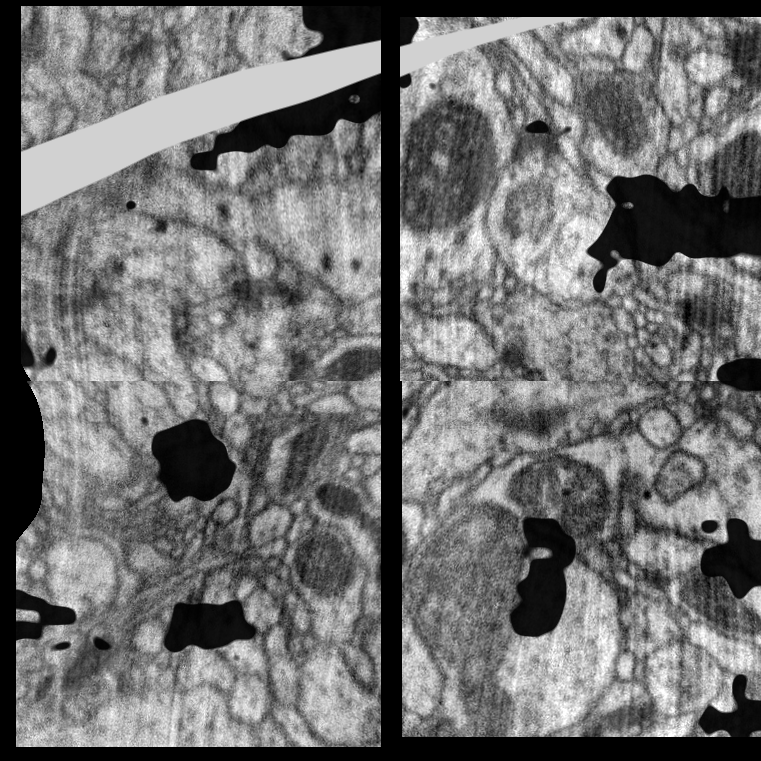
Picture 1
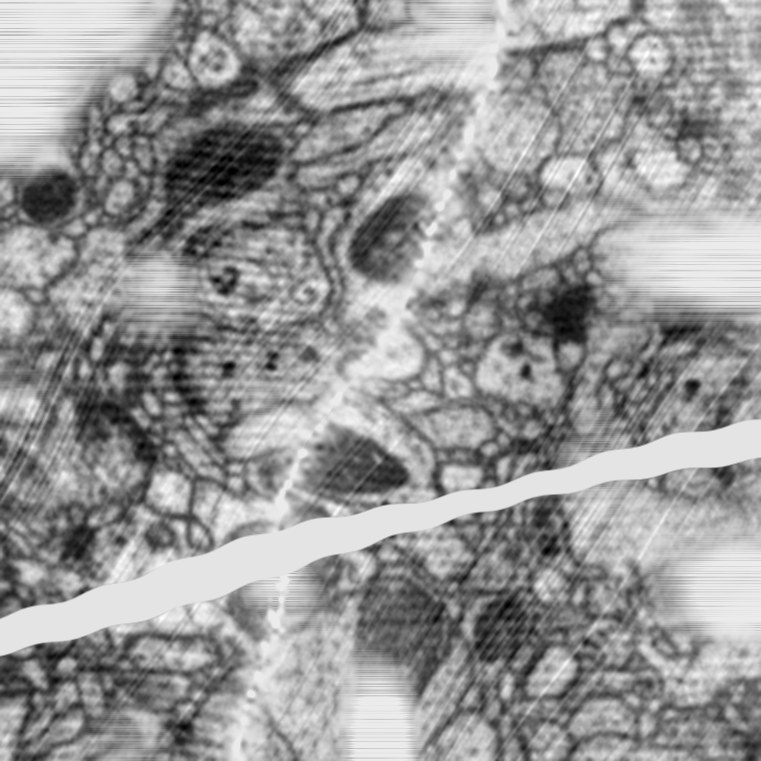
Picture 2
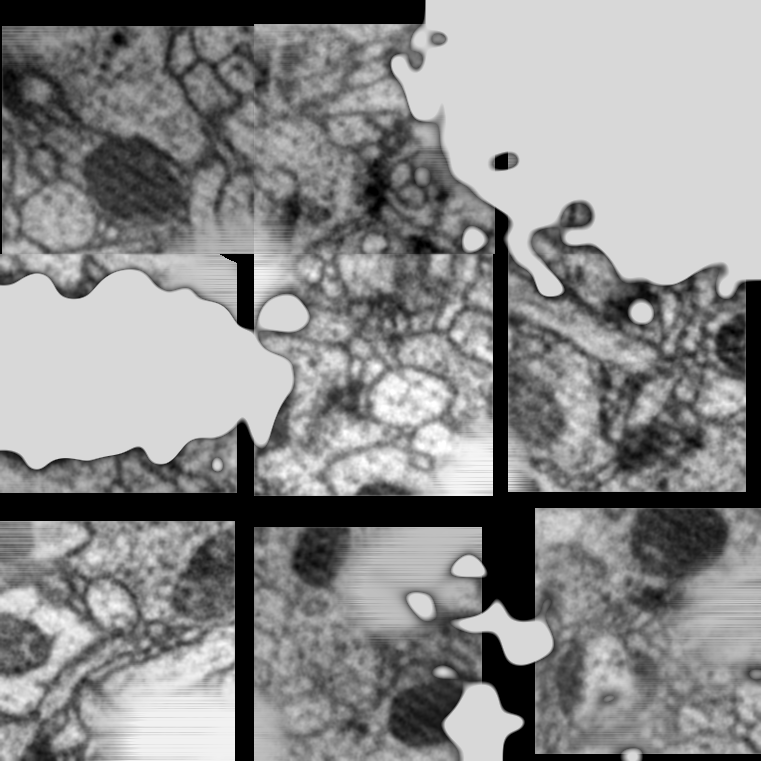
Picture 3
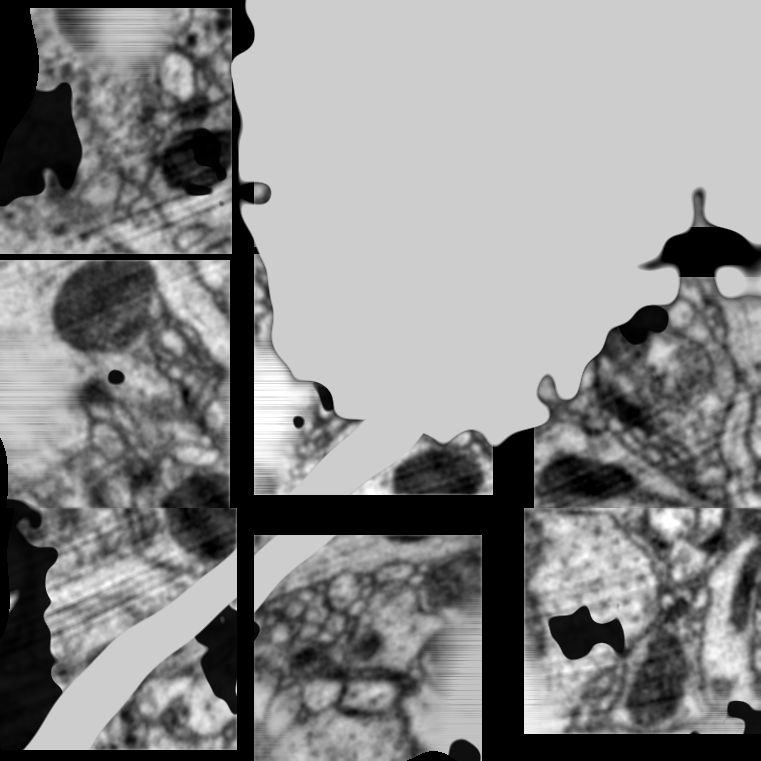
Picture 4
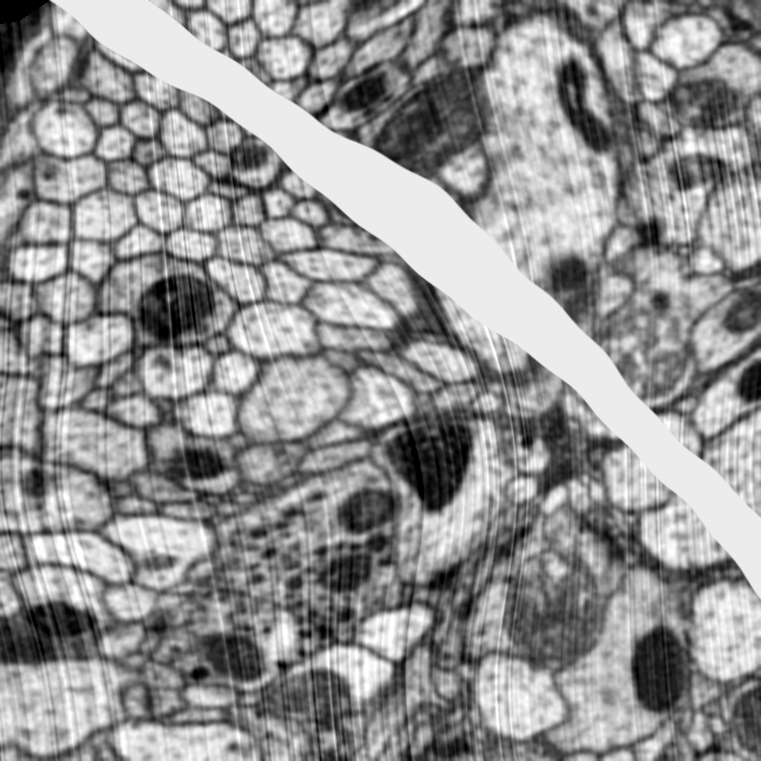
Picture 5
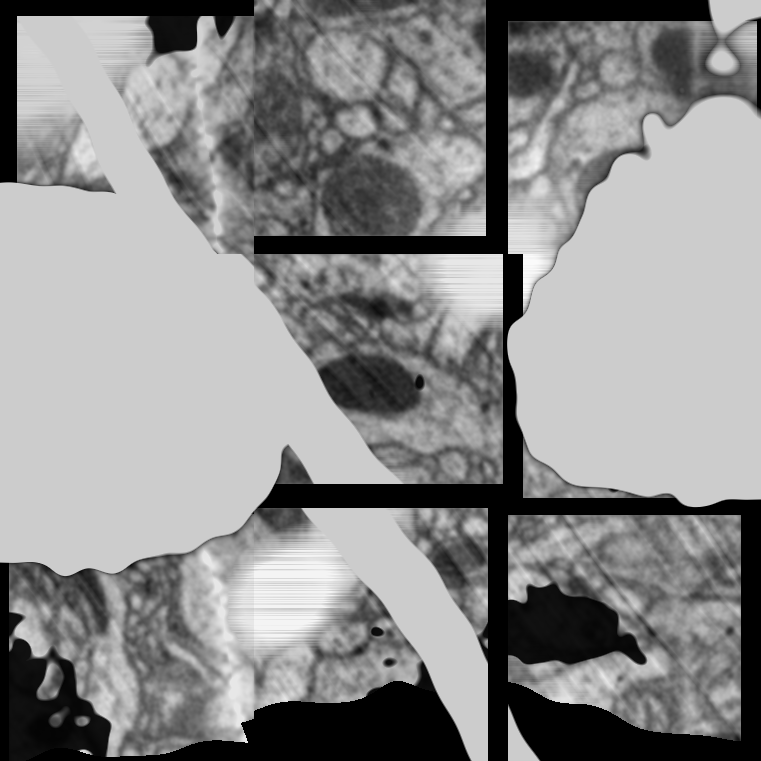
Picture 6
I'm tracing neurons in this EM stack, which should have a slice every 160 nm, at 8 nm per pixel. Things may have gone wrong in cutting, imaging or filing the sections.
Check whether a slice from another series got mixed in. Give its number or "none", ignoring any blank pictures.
5

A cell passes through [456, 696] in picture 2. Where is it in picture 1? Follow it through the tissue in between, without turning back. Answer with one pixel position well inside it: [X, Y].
[409, 671]

